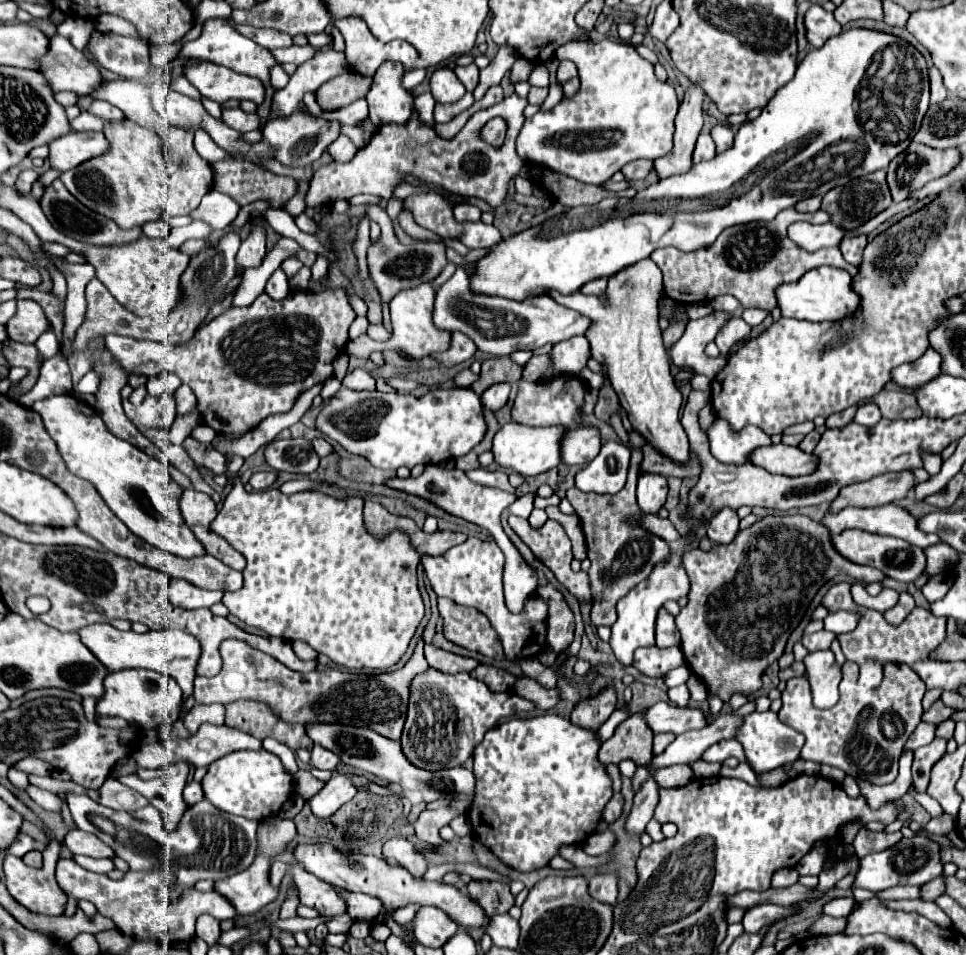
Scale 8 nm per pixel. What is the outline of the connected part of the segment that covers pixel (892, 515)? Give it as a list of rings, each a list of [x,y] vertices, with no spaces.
[[[881,505],[873,509],[847,507],[839,513],[827,513],[821,523],[835,533],[843,533],[845,529],[863,529],[877,535],[891,535],[897,539],[905,539],[917,547],[931,547],[939,543],[939,537],[933,533],[923,533],[917,529],[917,519],[897,505]]]

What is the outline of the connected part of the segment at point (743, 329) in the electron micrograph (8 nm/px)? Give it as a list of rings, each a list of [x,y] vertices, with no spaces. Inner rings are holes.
[[[733,315],[727,321],[727,325],[723,325],[723,329],[719,329],[719,333],[715,337],[715,343],[717,343],[719,351],[721,351],[721,355],[727,355],[729,349],[735,343],[743,341],[745,337],[749,337],[749,333],[751,333],[751,325],[747,325],[739,315]]]

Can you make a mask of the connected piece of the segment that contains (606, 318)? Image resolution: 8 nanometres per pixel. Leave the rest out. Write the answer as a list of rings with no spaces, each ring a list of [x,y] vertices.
[[[643,259],[619,271],[615,277],[609,277],[605,301],[595,295],[583,295],[581,291],[561,295],[549,289],[547,295],[559,301],[563,307],[575,309],[591,319],[591,329],[585,333],[591,345],[591,355],[599,363],[607,363],[611,385],[619,395],[621,407],[625,409],[635,431],[671,461],[679,465],[687,463],[689,441],[679,421],[683,395],[669,371],[669,355],[663,347],[659,329],[657,303],[663,297],[663,279],[659,267],[651,259]]]

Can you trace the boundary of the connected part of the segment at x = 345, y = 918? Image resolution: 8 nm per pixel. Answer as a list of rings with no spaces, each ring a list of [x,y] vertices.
[[[343,913],[343,915],[335,915],[331,919],[325,919],[323,921],[329,929],[329,933],[347,933],[349,927],[353,925],[353,919],[349,917],[349,913]]]

